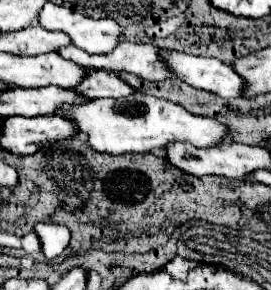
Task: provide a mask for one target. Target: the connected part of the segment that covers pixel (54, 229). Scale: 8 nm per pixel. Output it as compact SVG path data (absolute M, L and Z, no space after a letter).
M37 224L35 232L41 240L41 248L43 254L47 256L47 260L59 256L67 246L69 246L69 228L61 226L61 224Z

